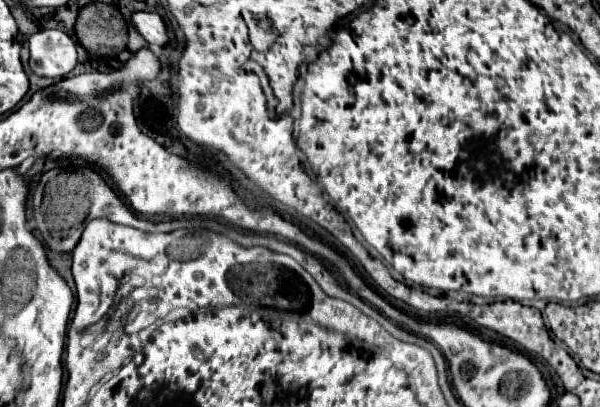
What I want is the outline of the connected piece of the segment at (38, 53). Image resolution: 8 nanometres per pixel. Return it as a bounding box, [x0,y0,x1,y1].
[30,30,78,78]

